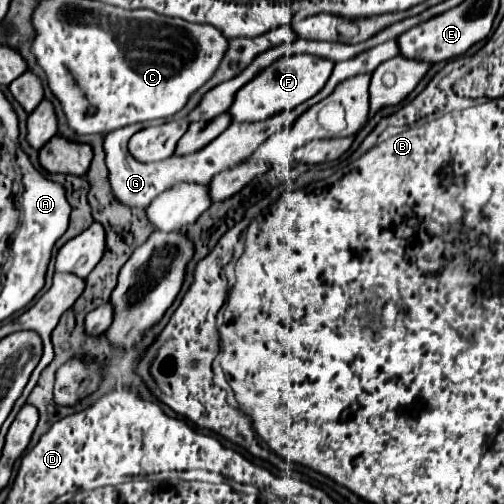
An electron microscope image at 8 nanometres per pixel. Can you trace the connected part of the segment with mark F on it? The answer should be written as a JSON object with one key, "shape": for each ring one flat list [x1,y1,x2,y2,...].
{"shape":[[298,54,298,56,284,56,270,64,266,70,262,70,254,80,244,84,234,98,234,104,230,106,230,114,234,122,258,122,266,120,274,114,280,114,284,110,296,108,298,104,306,102,314,94,318,94,324,84,328,82,332,74,334,62,332,60,322,60,320,56,310,56,310,54]]}

